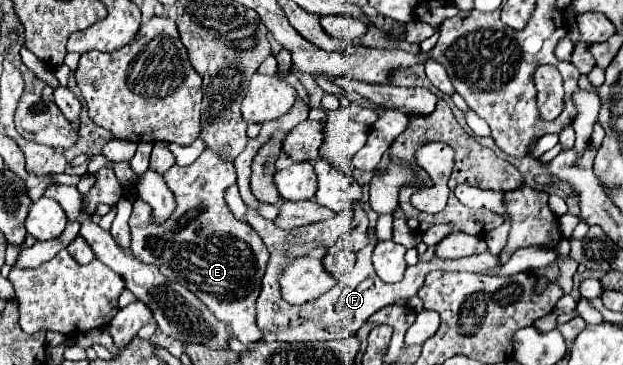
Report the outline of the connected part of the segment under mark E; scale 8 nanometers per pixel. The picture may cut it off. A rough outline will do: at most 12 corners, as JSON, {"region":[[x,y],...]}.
{"region":[[204,149],[163,177],[176,211],[132,253],[198,295],[244,345],[270,253]]}

